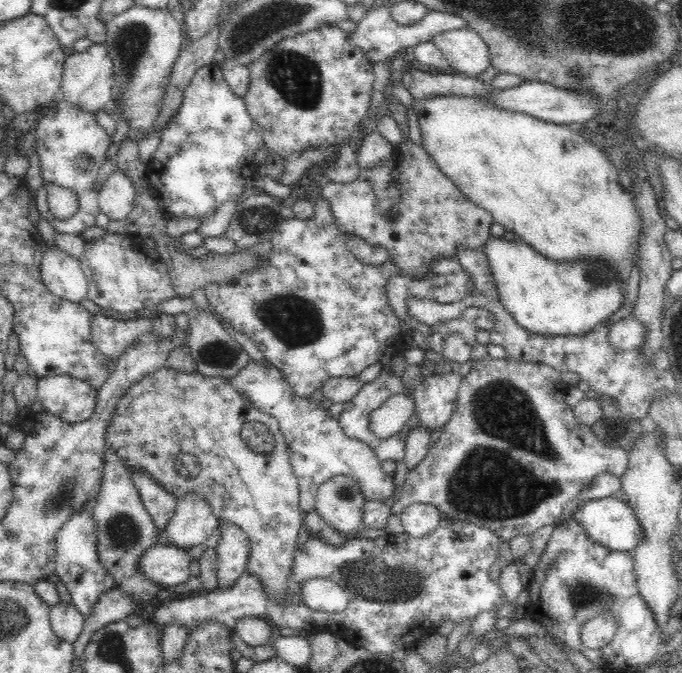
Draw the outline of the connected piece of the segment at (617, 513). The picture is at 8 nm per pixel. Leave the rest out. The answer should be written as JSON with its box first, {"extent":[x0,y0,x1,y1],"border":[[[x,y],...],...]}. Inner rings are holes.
{"extent":[572,496,642,553],"border":[[[609,496],[600,500],[588,500],[584,502],[574,514],[572,519],[580,521],[580,525],[586,529],[588,537],[594,542],[600,543],[615,553],[631,553],[636,544],[642,539],[642,527],[638,517],[634,515],[634,509],[628,501],[622,501],[617,496]]]}

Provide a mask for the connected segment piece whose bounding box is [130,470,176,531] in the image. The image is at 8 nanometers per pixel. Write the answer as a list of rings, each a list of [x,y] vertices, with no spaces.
[[[139,470],[130,472],[130,476],[154,525],[158,527],[158,530],[163,531],[176,512],[176,496],[160,487],[156,481],[150,479],[150,476]]]

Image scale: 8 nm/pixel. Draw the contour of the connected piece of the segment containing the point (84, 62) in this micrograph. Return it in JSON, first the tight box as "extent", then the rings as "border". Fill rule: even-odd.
{"extent":[60,43,113,114],"border":[[[94,43],[84,51],[67,56],[61,82],[60,97],[62,100],[77,106],[84,112],[95,114],[104,110],[104,106],[112,100],[113,64],[104,43]]]}

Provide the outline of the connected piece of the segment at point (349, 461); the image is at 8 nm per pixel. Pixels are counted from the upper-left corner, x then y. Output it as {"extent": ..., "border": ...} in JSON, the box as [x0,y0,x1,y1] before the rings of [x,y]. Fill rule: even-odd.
{"extent":[228,361,395,512],"border":[[[252,361],[232,378],[228,378],[228,381],[234,385],[236,391],[242,393],[242,395],[248,397],[248,400],[254,403],[254,407],[262,410],[262,412],[268,413],[273,416],[279,424],[280,430],[284,435],[289,450],[289,460],[293,466],[295,478],[298,480],[299,485],[299,507],[302,512],[312,512],[315,510],[315,500],[317,492],[326,482],[336,475],[350,475],[352,479],[356,480],[356,483],[362,488],[362,492],[366,501],[380,501],[383,502],[392,498],[395,490],[393,482],[393,475],[388,475],[382,470],[378,455],[374,452],[371,445],[366,444],[358,439],[350,439],[342,430],[338,418],[332,418],[326,409],[320,409],[319,403],[309,398],[300,398],[294,394],[292,387],[284,375],[280,372],[279,368],[271,366],[270,361],[264,362]]]}

